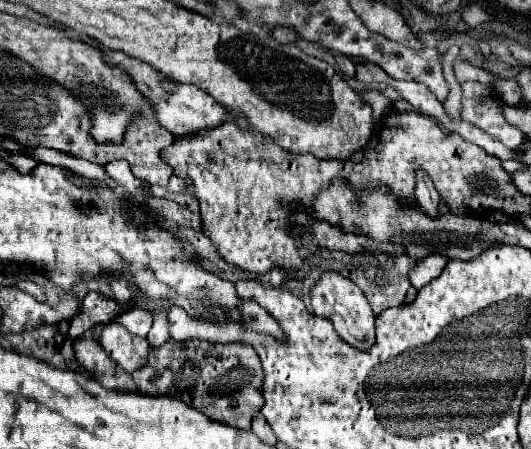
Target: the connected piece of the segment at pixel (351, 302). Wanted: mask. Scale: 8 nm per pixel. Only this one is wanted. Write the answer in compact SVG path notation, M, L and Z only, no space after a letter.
M324 272L322 278L312 286L310 296L312 296L314 314L322 316L322 318L326 314L332 320L334 330L346 344L350 344L358 350L368 350L368 346L372 342L372 338L368 340L368 334L374 334L374 312L366 300L366 296L362 294L362 290L352 280L344 278L338 272Z

